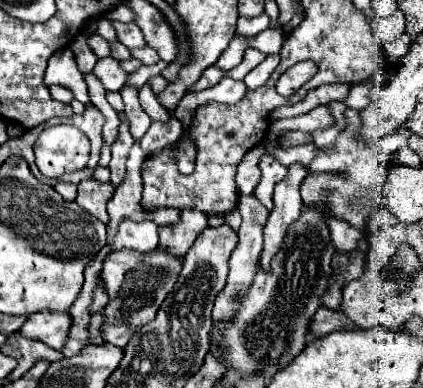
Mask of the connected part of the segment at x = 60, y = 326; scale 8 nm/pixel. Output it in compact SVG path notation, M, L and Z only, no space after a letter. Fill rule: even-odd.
M41 310L39 314L31 314L31 318L21 326L21 334L25 338L41 340L47 346L61 350L67 342L67 334L71 330L71 314L69 310Z

